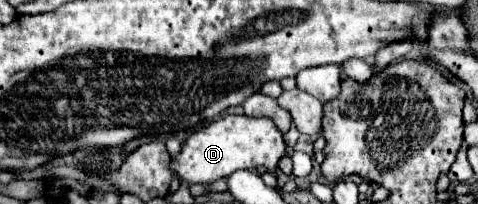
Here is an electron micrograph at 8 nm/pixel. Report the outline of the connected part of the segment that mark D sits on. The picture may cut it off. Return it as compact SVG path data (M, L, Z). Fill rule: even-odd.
M245 114L223 116L187 138L179 156L171 162L171 170L185 182L209 184L233 174L235 170L255 170L257 166L275 170L283 154L285 154L283 134L275 130L271 118L251 118Z

